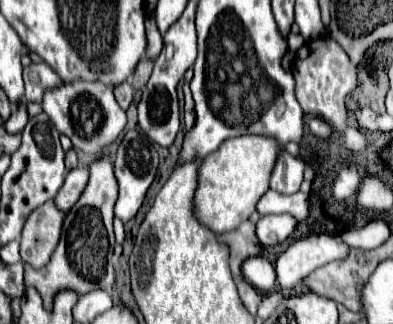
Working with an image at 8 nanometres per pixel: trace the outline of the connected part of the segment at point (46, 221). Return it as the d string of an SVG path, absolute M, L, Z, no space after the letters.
M52 200L44 202L28 216L20 240L20 258L24 264L42 268L50 260L60 240L62 220L64 212L60 212Z

